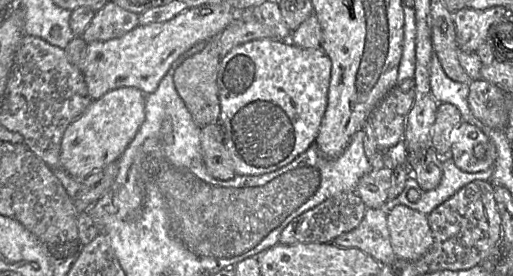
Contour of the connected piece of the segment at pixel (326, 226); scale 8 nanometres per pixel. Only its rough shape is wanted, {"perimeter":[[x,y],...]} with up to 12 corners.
{"perimeter":[[356,192],[293,219],[279,243],[332,243],[367,207]]}

